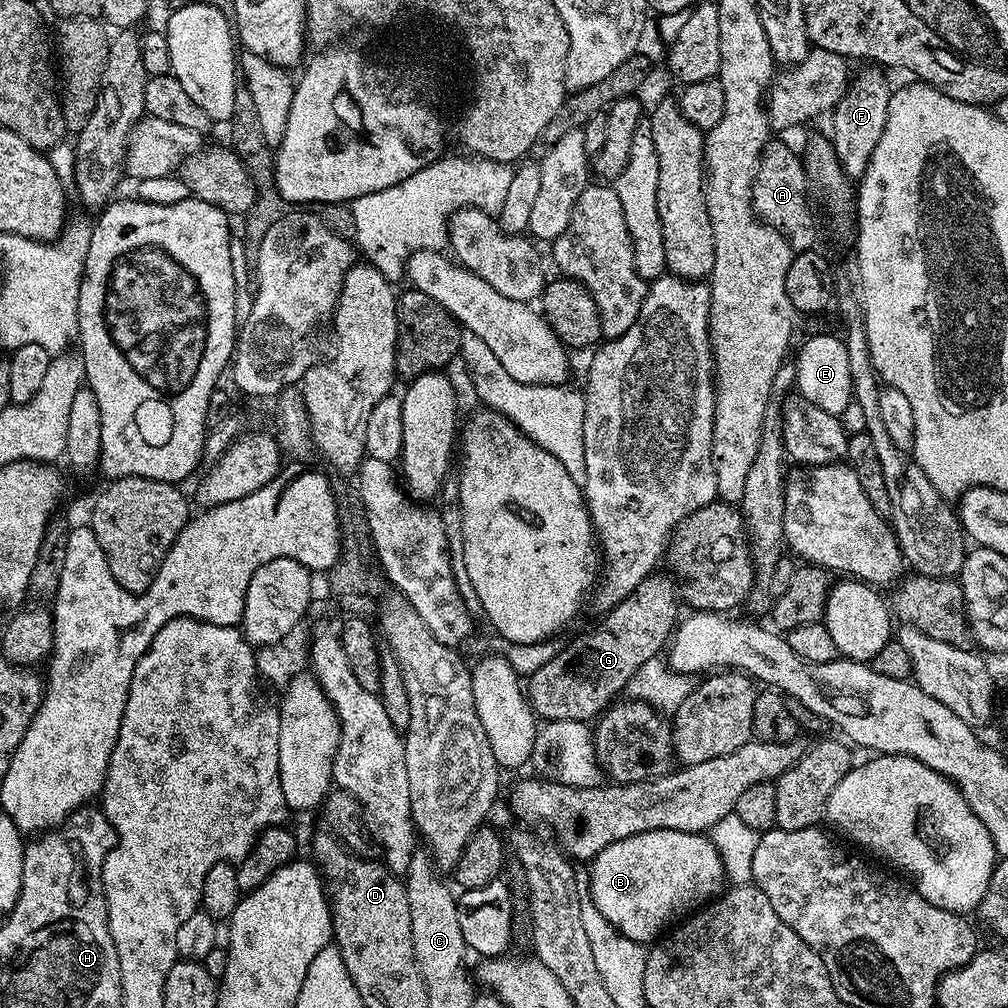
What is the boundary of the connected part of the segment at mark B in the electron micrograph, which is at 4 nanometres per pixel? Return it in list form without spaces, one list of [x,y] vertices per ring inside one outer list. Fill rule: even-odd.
[[[650,830],[634,834],[606,846],[590,861],[590,868],[594,906],[616,931],[641,946],[663,937],[677,921],[715,900],[726,888],[722,858],[711,839],[699,832]]]

